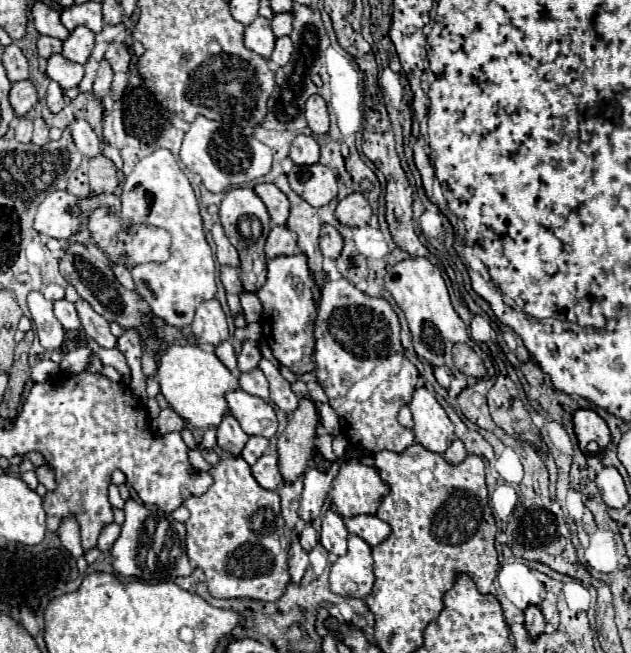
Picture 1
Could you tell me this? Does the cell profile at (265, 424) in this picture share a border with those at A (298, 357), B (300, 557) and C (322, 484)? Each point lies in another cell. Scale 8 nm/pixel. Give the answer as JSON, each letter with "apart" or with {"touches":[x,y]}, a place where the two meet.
{"A":"apart","B":"apart","C":"apart"}

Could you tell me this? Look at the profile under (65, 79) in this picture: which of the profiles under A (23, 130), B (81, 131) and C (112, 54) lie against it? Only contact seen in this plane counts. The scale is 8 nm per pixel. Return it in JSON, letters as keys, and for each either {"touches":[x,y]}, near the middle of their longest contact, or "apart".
{"A":"apart","B":"apart","C":"apart"}

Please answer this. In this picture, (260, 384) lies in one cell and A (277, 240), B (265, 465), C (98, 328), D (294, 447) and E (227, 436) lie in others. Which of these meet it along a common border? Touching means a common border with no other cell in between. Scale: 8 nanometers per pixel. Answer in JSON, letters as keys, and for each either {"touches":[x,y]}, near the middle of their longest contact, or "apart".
{"A":"apart","B":"apart","C":"apart","D":"apart","E":"apart"}

